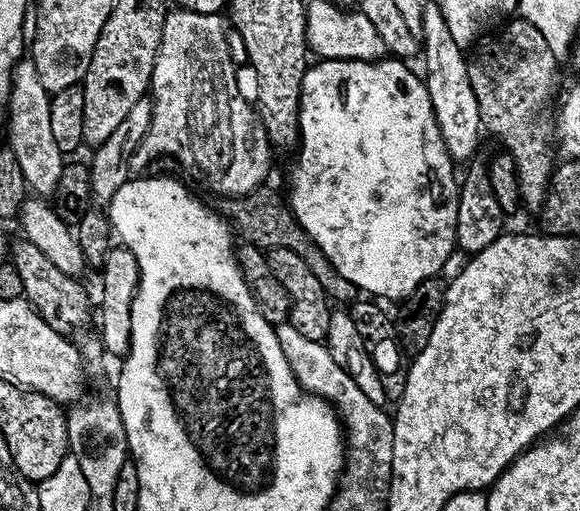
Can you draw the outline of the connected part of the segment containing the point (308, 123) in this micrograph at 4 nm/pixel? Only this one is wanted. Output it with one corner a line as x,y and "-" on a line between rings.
388,56
377,62
362,62
361,60
333,60
332,58
326,60
319,60
315,63
308,65
305,76
303,77
303,83
301,84
301,96
299,97
299,144
297,147
297,153
299,155
295,158
295,163
291,166
291,194
289,193
289,205
291,211
295,213
295,218
301,224
303,231
310,236
317,244
317,248
321,248
321,252
326,258
331,261
335,273
340,274
349,284
353,284
356,291
362,292
364,295
374,296
376,299
384,300
383,298
395,298
394,300
402,300
408,298
412,292
417,288
417,284
421,284
426,278
436,277
440,273
439,269
447,262
447,257
451,254
451,249
456,249
455,241
455,229
457,228
457,212
458,212
458,200
460,183
455,178
455,169
457,169
456,163
449,156
449,152
445,148
443,143
443,137
439,131
439,125
435,119
435,113
433,112
433,104
429,100
429,92
427,91
426,81
422,77
419,78
410,70
406,61
400,60
394,56

